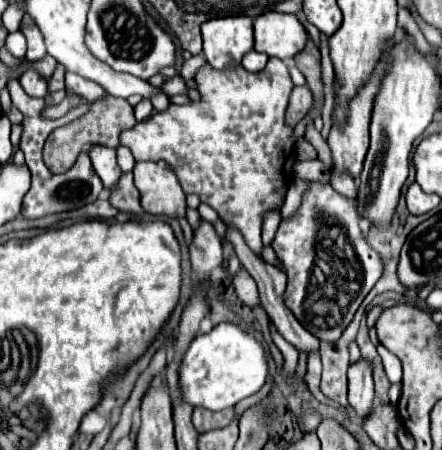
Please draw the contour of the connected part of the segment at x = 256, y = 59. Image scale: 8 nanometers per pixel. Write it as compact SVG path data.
M250 50L244 58L242 58L242 66L248 70L248 72L260 72L268 62L268 54L262 54L262 52L256 52L256 50Z

